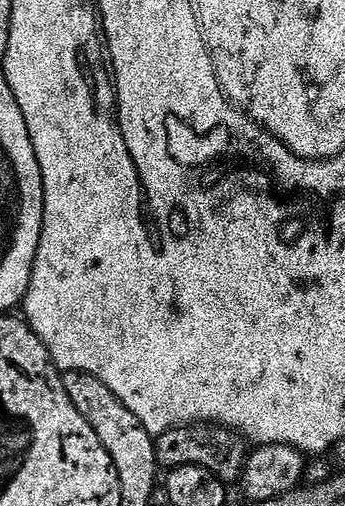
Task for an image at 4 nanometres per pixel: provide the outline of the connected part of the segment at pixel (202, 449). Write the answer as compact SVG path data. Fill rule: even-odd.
M209 423L181 425L179 429L169 429L155 440L154 450L158 456L158 464L163 470L200 467L219 477L223 483L241 482L248 458L248 442L241 433L227 429L225 425Z

